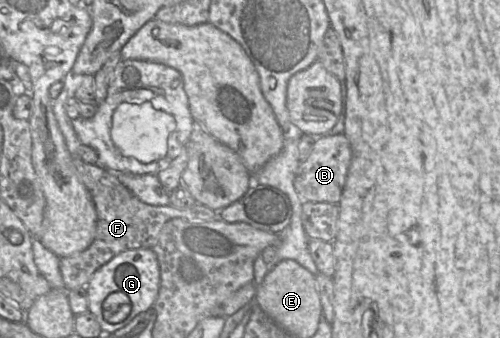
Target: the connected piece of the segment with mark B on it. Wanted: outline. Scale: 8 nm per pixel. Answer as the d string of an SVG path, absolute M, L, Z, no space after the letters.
M344 133L326 134L315 139L310 154L300 162L294 179L294 188L302 202L338 204L346 183L351 159L351 145Z

